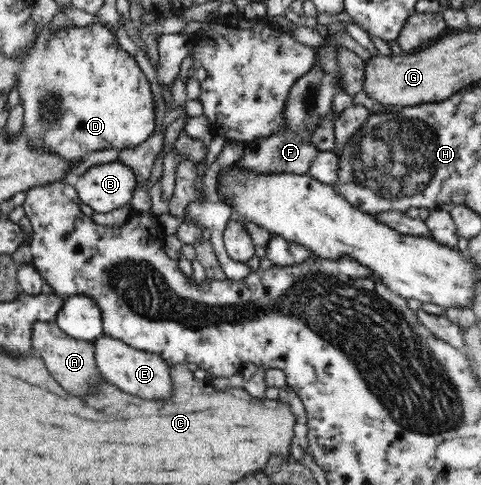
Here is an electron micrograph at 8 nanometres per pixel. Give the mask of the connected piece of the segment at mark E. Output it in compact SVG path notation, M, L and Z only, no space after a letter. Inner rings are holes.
M106 335L95 339L92 343L99 372L109 383L117 385L121 391L137 395L141 399L169 399L173 395L170 365L161 356L129 347L119 339Z

